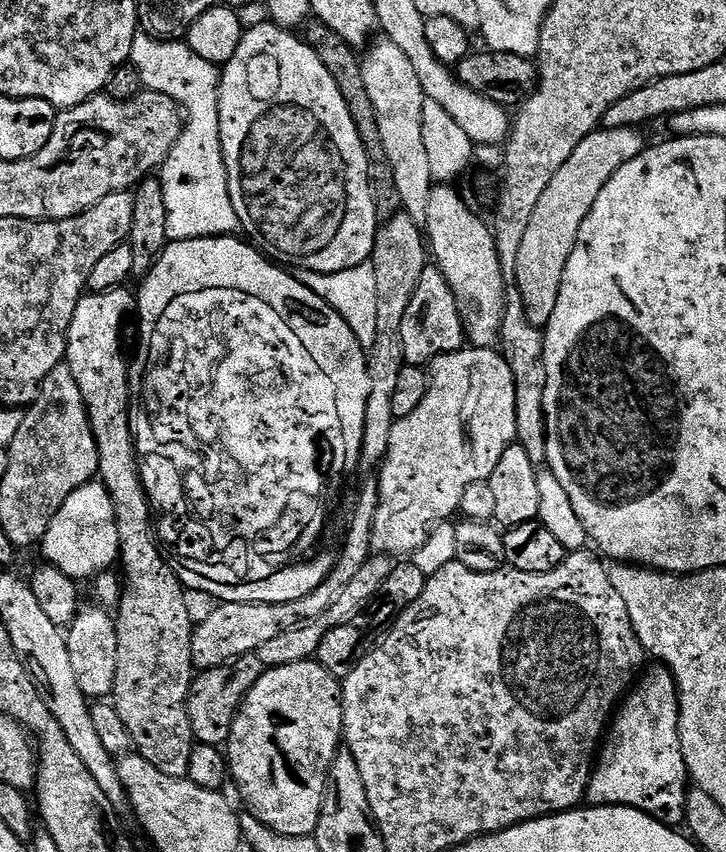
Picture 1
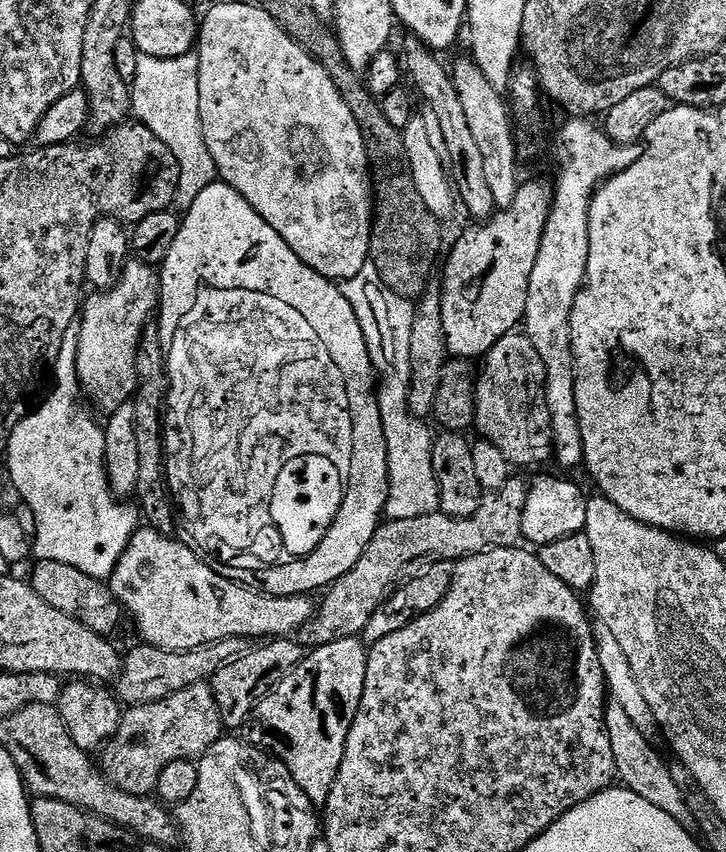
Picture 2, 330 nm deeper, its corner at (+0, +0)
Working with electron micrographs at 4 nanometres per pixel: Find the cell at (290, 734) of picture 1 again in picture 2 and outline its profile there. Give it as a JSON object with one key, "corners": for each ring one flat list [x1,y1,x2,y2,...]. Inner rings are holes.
{"corners":[[357,637,342,638,338,642,330,642,321,648,313,648,304,657,294,671,285,680,277,684,257,703,255,719,260,719,260,728,264,731,263,747,277,761,286,765,292,780,306,794,315,806,328,803,330,790,338,778,338,770,342,766,342,754,346,750,346,738,352,729,354,718,358,714,358,706,362,702,362,690,366,682,366,666,368,654,365,645,360,645]]}

